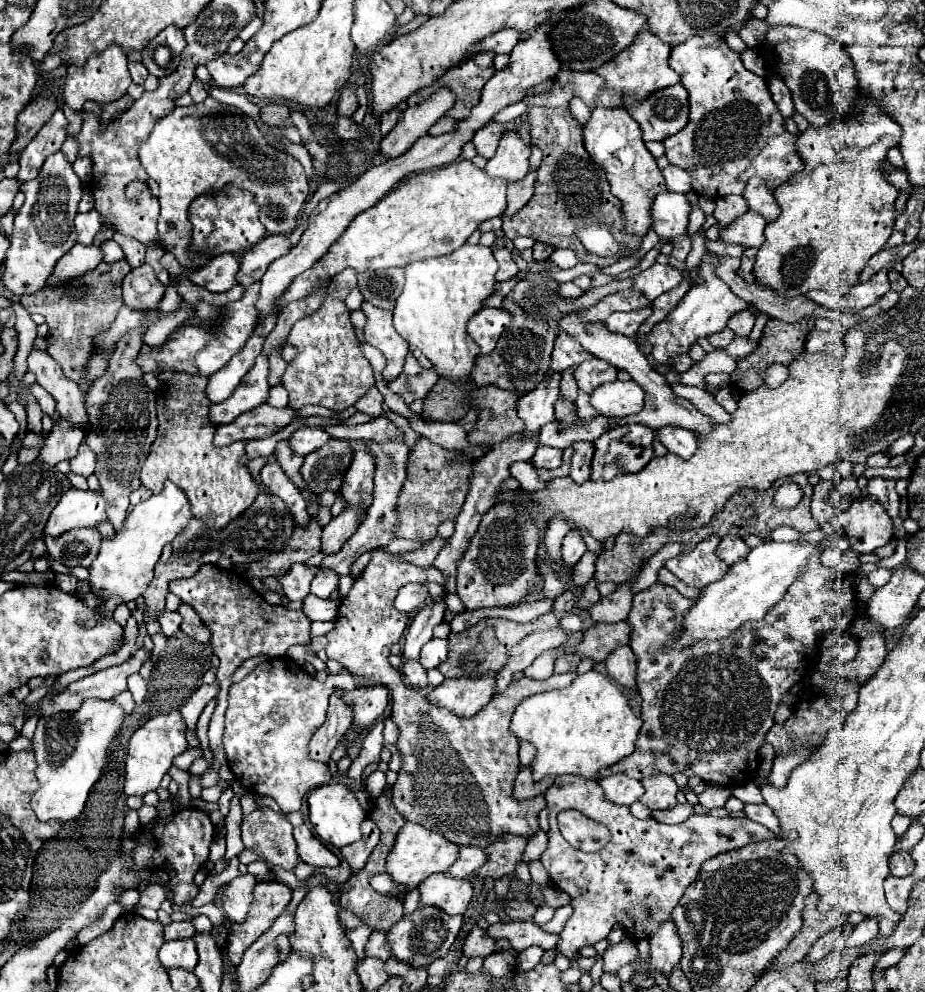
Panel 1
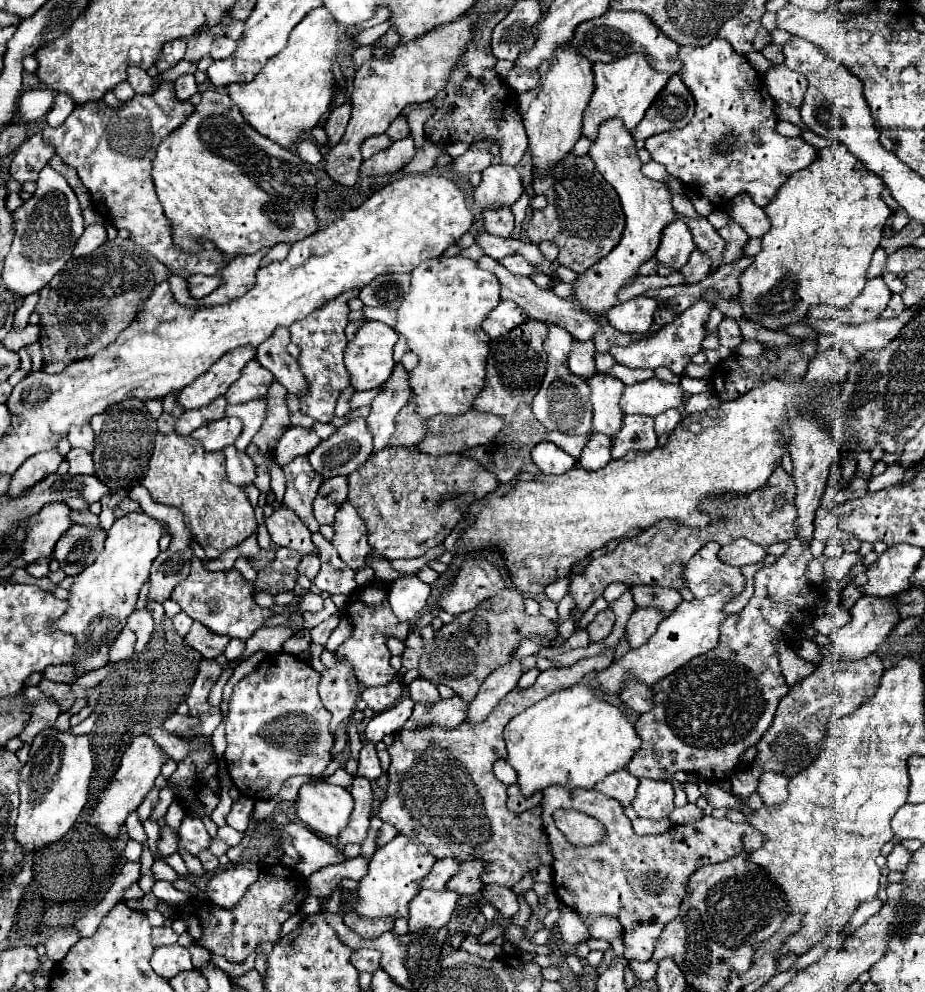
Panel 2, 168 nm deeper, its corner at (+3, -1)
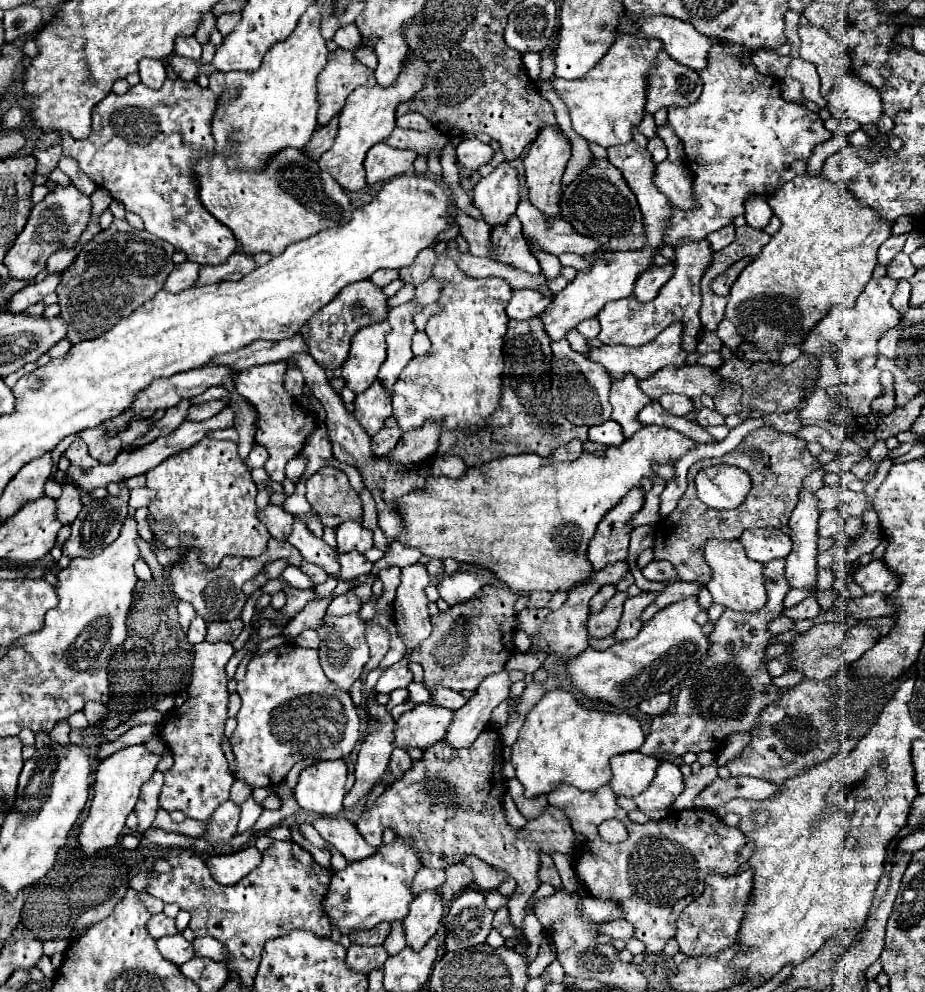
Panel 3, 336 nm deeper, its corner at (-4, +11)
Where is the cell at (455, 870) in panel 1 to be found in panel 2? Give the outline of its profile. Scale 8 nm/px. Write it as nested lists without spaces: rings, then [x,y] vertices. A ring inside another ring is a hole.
[[[445,857],[445,859],[439,859],[437,865],[433,865],[429,877],[425,877],[423,885],[425,889],[443,889],[447,885],[447,881],[459,873],[459,867],[461,867],[461,861],[459,859],[453,859],[453,857]]]

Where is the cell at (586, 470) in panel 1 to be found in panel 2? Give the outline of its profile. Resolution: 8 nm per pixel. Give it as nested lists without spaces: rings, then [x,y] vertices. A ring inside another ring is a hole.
[[[595,433],[589,443],[583,447],[581,457],[579,457],[579,465],[585,471],[597,471],[601,467],[605,467],[611,461],[609,457],[609,437],[603,433]]]

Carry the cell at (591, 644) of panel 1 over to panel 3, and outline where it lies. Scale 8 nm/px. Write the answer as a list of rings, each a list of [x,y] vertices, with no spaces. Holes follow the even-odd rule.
[[[680,581],[680,583],[672,583],[668,585],[660,597],[656,599],[658,607],[668,607],[672,603],[678,603],[678,601],[684,601],[686,597],[698,597],[702,589],[702,583],[688,583],[688,581]]]

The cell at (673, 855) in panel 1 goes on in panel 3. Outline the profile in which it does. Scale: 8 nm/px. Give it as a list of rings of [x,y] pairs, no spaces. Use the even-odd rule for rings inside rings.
[[[560,785],[560,789],[552,791],[548,795],[550,805],[558,805],[564,815],[568,817],[574,831],[582,833],[586,837],[586,843],[578,851],[576,857],[576,873],[580,875],[588,895],[596,899],[614,901],[620,905],[624,919],[630,921],[636,929],[636,939],[640,939],[646,945],[646,953],[660,953],[668,939],[676,935],[676,919],[700,893],[704,891],[704,881],[710,873],[718,873],[722,877],[734,875],[740,865],[744,865],[752,855],[752,841],[748,841],[738,827],[728,827],[714,811],[704,809],[688,809],[688,811],[676,811],[660,821],[648,821],[646,825],[632,823],[624,809],[616,805],[616,795],[612,793],[610,785],[604,785],[596,791],[580,791],[572,785]],[[606,819],[618,819],[628,829],[628,839],[622,843],[604,843],[598,835],[598,825]]]

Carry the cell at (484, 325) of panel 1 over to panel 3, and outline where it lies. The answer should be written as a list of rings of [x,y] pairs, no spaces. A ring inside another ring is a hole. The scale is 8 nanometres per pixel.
[[[518,289],[512,293],[512,299],[506,307],[506,313],[510,319],[532,319],[538,317],[554,297],[542,295],[538,289]]]

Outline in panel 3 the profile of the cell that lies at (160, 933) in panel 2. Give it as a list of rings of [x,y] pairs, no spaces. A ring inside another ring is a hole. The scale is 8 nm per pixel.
[[[164,913],[152,915],[146,927],[148,927],[148,935],[150,935],[152,939],[160,939],[160,937],[164,937],[164,935],[174,935],[174,933],[176,933],[174,919],[166,917]]]

